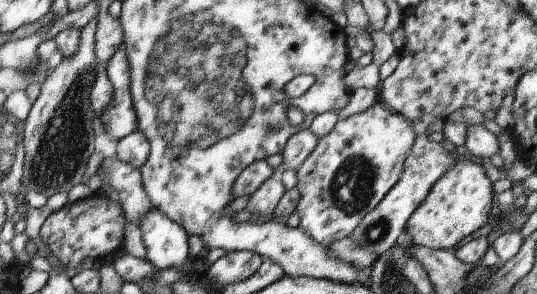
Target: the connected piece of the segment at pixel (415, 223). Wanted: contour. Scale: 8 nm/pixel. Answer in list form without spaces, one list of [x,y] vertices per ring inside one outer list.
[[[473,158],[468,160],[459,159],[430,187],[430,191],[426,197],[422,199],[422,203],[410,214],[404,233],[410,236],[412,244],[415,246],[435,249],[447,250],[450,247],[456,247],[464,237],[474,235],[476,229],[480,229],[482,225],[488,221],[488,211],[493,203],[492,183],[486,177],[484,168]]]

